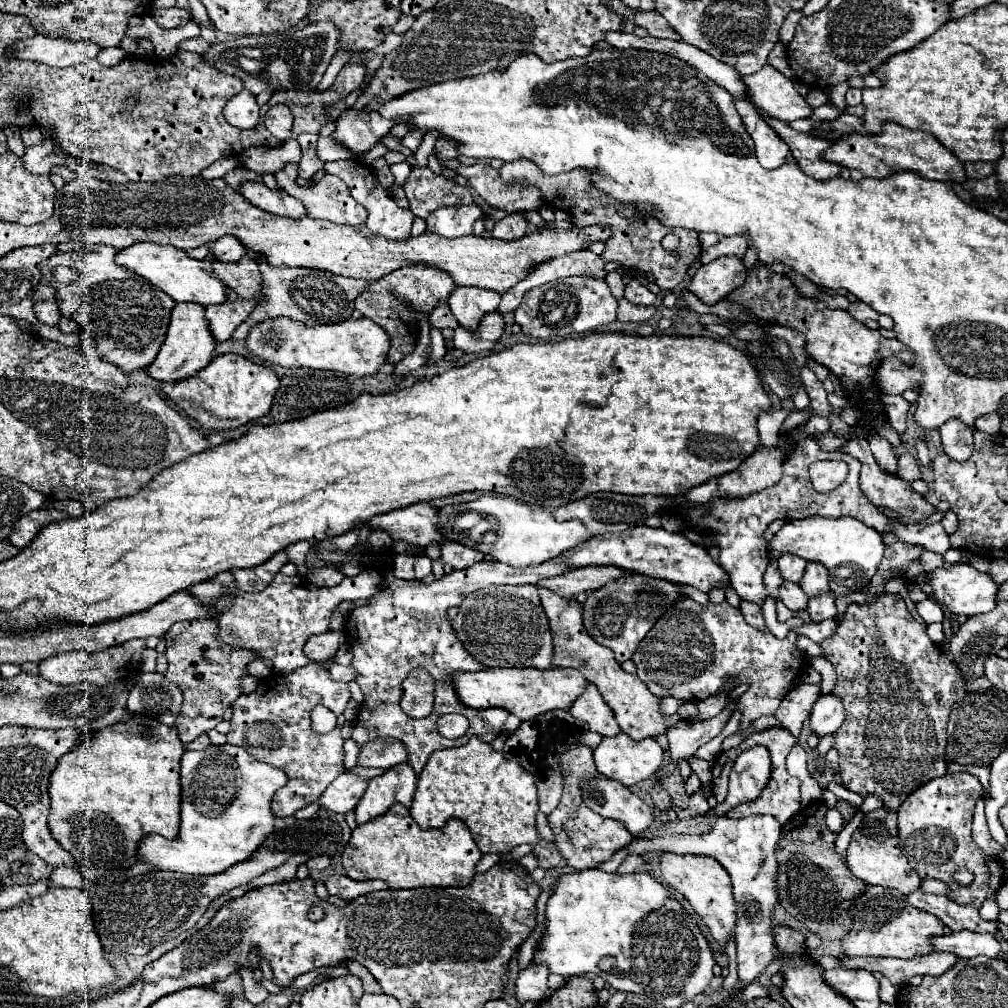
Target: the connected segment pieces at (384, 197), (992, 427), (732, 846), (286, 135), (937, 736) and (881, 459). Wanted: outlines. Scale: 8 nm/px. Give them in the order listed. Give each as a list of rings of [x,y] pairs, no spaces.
[[[346,159],[346,161],[334,161],[334,163],[326,163],[326,173],[340,177],[348,189],[350,195],[366,207],[368,211],[368,221],[366,227],[374,233],[374,235],[384,235],[386,239],[406,239],[410,237],[410,227],[412,227],[412,213],[408,209],[400,209],[394,199],[388,195],[388,191],[378,183],[372,167],[368,167],[364,161],[356,161],[356,159]]]
[[[990,413],[990,415],[984,415],[984,417],[978,417],[974,421],[974,427],[978,431],[984,431],[988,435],[996,435],[1000,433],[1000,415],[998,413]]]
[[[750,815],[742,819],[716,817],[716,825],[706,835],[666,835],[656,839],[640,839],[636,837],[632,845],[612,855],[608,861],[598,865],[598,869],[606,873],[614,873],[622,859],[630,853],[642,855],[644,851],[674,851],[674,853],[692,853],[692,855],[708,855],[714,857],[730,875],[732,891],[738,909],[736,921],[736,945],[738,945],[738,977],[742,983],[752,983],[756,975],[760,975],[776,957],[774,953],[774,907],[778,905],[778,863],[776,863],[776,843],[780,837],[780,825],[774,817],[766,815]]]
[[[274,105],[266,113],[266,129],[284,145],[292,137],[292,113],[286,105]]]
[[[882,533],[882,539],[884,539],[884,545],[886,545],[884,557],[882,557],[880,565],[878,565],[878,569],[876,569],[872,581],[864,587],[864,593],[866,593],[868,601],[866,601],[866,603],[852,603],[852,605],[848,607],[844,619],[840,621],[836,633],[834,633],[832,637],[828,637],[826,641],[822,641],[820,647],[822,647],[822,655],[834,665],[834,669],[836,669],[836,673],[838,673],[838,683],[836,683],[834,695],[842,701],[844,713],[846,713],[842,727],[834,733],[834,747],[836,747],[838,753],[840,753],[838,767],[840,767],[842,783],[844,783],[846,789],[850,789],[850,791],[854,791],[854,793],[860,793],[860,795],[864,795],[864,797],[868,797],[868,795],[880,797],[880,799],[884,801],[884,805],[886,805],[890,811],[896,811],[896,809],[904,803],[904,799],[906,799],[914,789],[918,789],[920,785],[928,783],[930,779],[934,779],[934,777],[946,773],[946,753],[944,753],[944,749],[946,749],[946,737],[948,737],[948,735],[946,735],[948,715],[950,715],[952,705],[954,705],[956,701],[960,701],[960,699],[964,697],[966,691],[964,691],[964,681],[960,681],[960,671],[958,671],[958,669],[954,667],[954,663],[940,651],[940,647],[938,647],[936,643],[930,641],[930,637],[926,635],[926,627],[920,625],[920,623],[910,615],[910,611],[908,611],[904,599],[902,599],[900,595],[886,595],[886,583],[888,583],[890,579],[902,577],[902,579],[908,583],[908,579],[906,579],[906,569],[908,569],[908,565],[910,565],[912,561],[920,559],[924,547],[902,543],[894,533]]]
[[[874,433],[874,437],[870,437],[868,443],[870,443],[870,449],[874,453],[874,459],[876,459],[878,467],[882,471],[890,473],[890,475],[896,475],[896,471],[898,471],[898,459],[894,457],[892,445],[884,437],[880,437],[878,433]]]

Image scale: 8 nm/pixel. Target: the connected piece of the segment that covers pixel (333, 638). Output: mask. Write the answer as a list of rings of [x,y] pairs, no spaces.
[[[330,631],[318,637],[310,637],[310,641],[306,643],[306,657],[312,661],[328,661],[336,655],[338,647],[340,647],[340,637],[344,637],[344,633],[340,631]]]

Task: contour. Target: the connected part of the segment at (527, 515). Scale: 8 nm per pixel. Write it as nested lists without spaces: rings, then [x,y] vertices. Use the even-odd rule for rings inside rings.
[[[482,495],[476,501],[470,503],[462,503],[462,505],[454,505],[450,507],[450,513],[466,513],[466,511],[474,511],[474,513],[482,513],[482,515],[490,515],[494,517],[500,527],[502,527],[502,535],[498,541],[486,545],[480,543],[476,549],[486,553],[488,557],[502,561],[506,565],[512,567],[530,567],[530,565],[540,565],[546,563],[550,559],[556,559],[558,555],[562,555],[568,549],[574,549],[578,543],[592,539],[594,535],[588,533],[588,529],[584,527],[582,521],[572,519],[566,523],[558,523],[550,511],[544,511],[540,507],[530,507],[526,503],[516,501],[514,497],[502,497],[502,495]]]

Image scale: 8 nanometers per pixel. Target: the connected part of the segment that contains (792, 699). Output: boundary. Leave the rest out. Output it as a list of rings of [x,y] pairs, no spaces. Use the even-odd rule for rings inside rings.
[[[802,683],[796,689],[792,689],[780,703],[778,711],[774,713],[774,717],[786,727],[790,729],[790,733],[798,739],[800,737],[800,729],[804,719],[810,715],[812,705],[816,703],[816,699],[820,697],[820,687],[818,685],[808,685]]]

